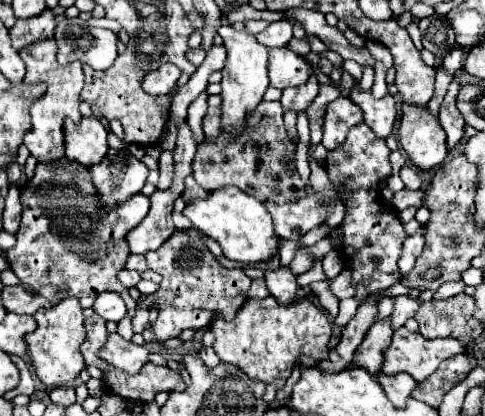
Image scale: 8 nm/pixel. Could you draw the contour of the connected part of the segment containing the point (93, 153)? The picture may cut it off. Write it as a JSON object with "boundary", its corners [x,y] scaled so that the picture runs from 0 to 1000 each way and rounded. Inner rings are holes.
{"boundary":[[[169,279],[161,298],[148,288],[136,288],[132,293],[136,375],[186,404],[202,394],[223,365],[219,327],[223,317],[202,284]]]}

